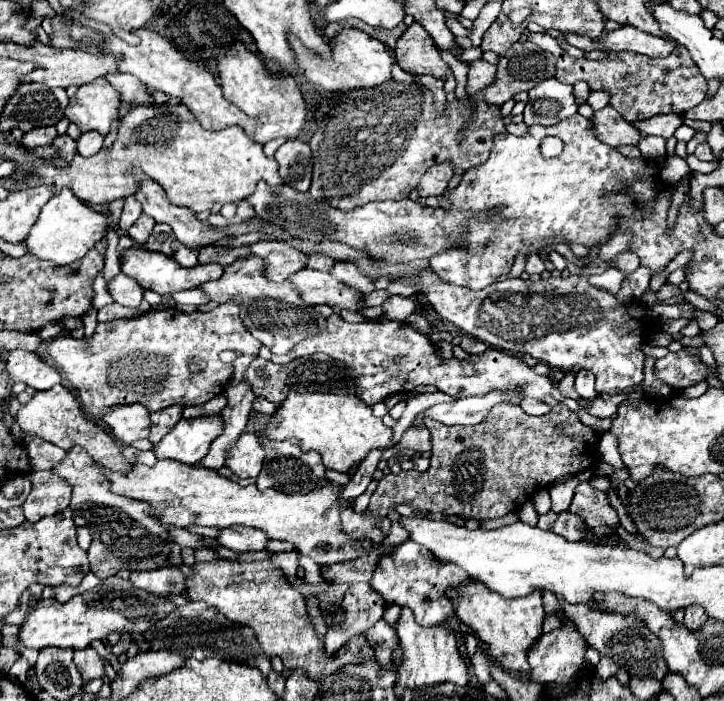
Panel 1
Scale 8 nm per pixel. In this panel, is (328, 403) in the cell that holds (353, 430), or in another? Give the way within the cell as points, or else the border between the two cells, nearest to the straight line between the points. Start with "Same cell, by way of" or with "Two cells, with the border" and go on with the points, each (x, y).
Same cell, by way of (349, 432)

